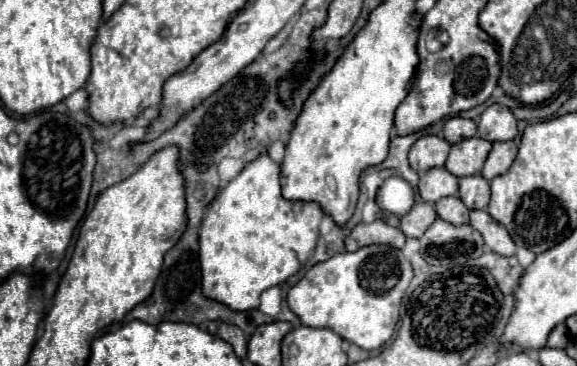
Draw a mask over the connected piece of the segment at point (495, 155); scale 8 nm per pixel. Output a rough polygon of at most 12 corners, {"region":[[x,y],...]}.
{"region":[[495,141],[481,175],[503,175],[517,155],[515,141]]}

